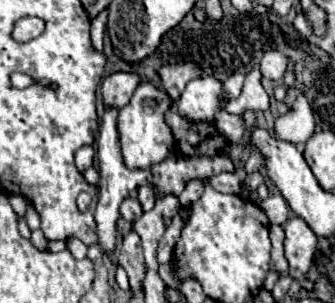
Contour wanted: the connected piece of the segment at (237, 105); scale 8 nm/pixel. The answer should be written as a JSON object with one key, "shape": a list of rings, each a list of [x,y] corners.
{"shape":[[[257,64],[252,72],[246,76],[240,98],[230,100],[226,104],[228,114],[244,114],[246,110],[268,110],[268,96],[262,88],[261,78],[260,67]]]}

